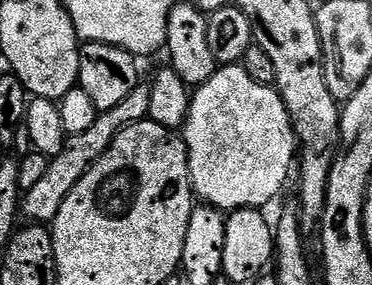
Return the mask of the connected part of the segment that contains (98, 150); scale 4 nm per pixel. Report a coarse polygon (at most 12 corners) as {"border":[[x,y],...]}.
{"border":[[149,85],[66,136],[21,198],[24,220],[52,223],[75,183],[127,127],[148,118]]}

